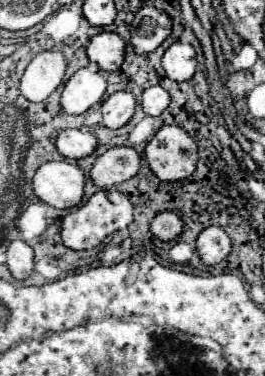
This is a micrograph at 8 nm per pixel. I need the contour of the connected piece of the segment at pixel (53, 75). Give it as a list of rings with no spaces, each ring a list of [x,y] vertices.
[[[43,51],[27,65],[19,91],[27,101],[45,101],[63,83],[63,75],[65,57],[57,51]]]

